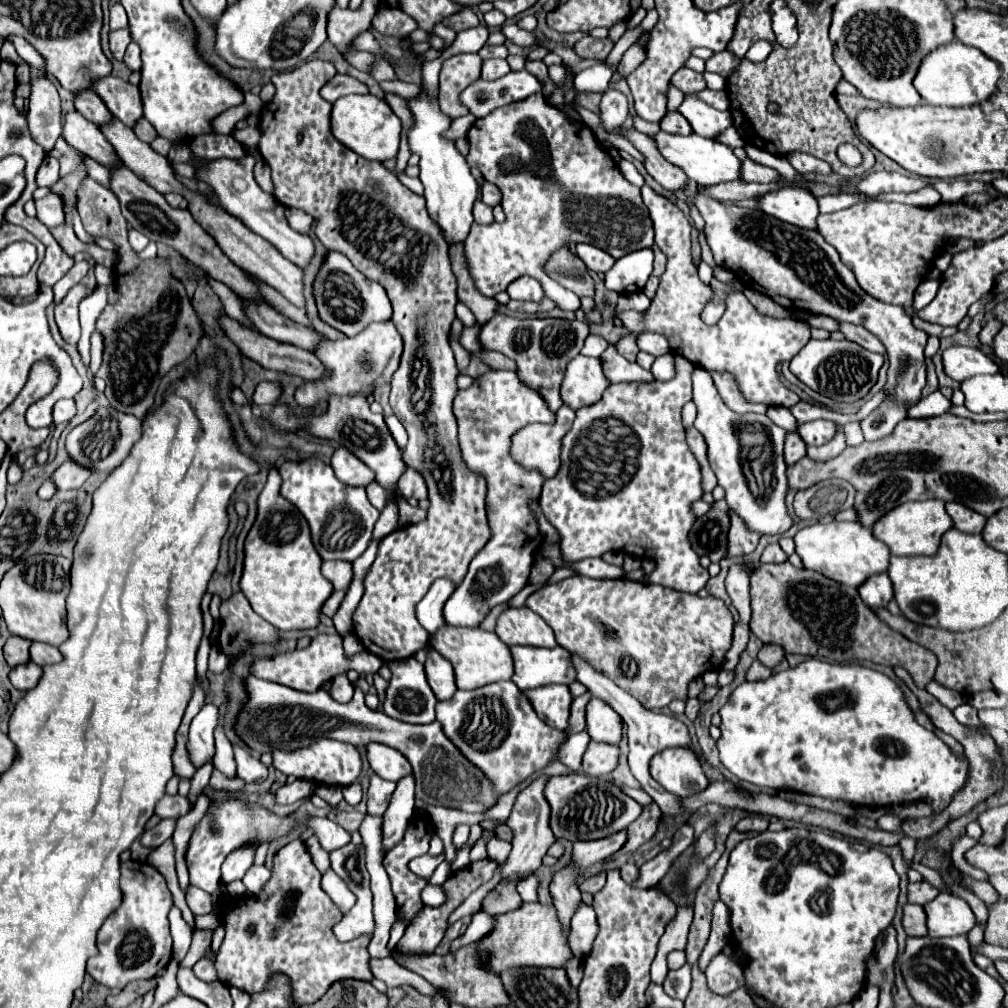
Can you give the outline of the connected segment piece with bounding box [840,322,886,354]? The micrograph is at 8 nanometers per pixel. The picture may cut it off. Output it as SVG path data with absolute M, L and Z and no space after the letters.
M842 322L842 324L840 324L840 332L842 332L848 340L860 344L862 348L866 348L866 350L870 350L870 352L886 354L884 344L882 344L874 334L870 334L866 328L862 328L862 326L854 326L854 324L844 324L844 322Z

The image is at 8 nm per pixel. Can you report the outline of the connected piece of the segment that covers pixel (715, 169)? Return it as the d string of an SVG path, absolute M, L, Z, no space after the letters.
M656 132L650 136L656 144L656 148L660 150L660 154L674 166L682 168L686 172L686 176L690 180L696 180L698 184L720 184L720 182L728 182L728 180L738 180L738 172L740 172L740 160L732 154L732 148L712 142L712 140L704 140L702 136L696 134L688 134L688 136L676 136L676 134L666 134L666 132Z

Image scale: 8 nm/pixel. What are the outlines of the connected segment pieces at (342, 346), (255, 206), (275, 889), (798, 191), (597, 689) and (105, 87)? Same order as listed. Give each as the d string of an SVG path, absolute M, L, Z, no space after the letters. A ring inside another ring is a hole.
M392 320L388 322L372 322L364 332L356 334L354 338L344 338L338 342L324 340L316 348L316 356L320 356L322 364L332 372L330 378L308 382L296 390L296 402L302 408L314 408L318 402L328 400L330 394L368 394L382 384L390 384L392 374L396 372L402 356L402 338Z
M246 154L240 160L226 160L226 158L222 158L222 160L216 160L216 162L208 164L206 168L200 168L198 170L198 178L202 182L210 184L216 190L216 194L220 196L220 202L226 208L228 214L240 218L252 232L260 234L272 246L276 246L282 256L292 260L296 266L304 268L310 262L312 254L314 254L312 240L288 226L286 216L284 216L284 206L280 202L276 202L276 198L272 194L266 194L256 184L256 180L252 176L252 168L254 168L254 158L250 154Z
M292 840L286 844L274 858L272 878L264 886L264 890L258 896L248 896L242 900L224 900L222 904L222 920L226 924L226 936L220 946L220 952L216 957L216 971L220 980L226 986L240 988L248 994L262 992L270 978L274 974L288 976L292 998L296 1006L306 1006L316 1002L336 980L342 978L356 978L356 980L374 980L369 968L370 954L368 954L368 942L370 936L360 936L352 942L338 942L332 928L342 920L340 908L330 900L330 896L324 892L321 886L322 874L312 864L310 852L302 840ZM254 924L254 934L248 934L246 928Z
M784 188L778 192L770 192L758 198L758 204L768 216L774 216L798 228L816 230L818 204L816 198L802 188Z
M570 654L570 660L572 660L572 666L576 668L576 680L582 682L592 696L596 698L602 698L604 702L608 702L622 718L622 722L626 724L626 738L628 738L628 764L630 764L630 770L634 774L634 778L642 784L642 788L654 798L654 802L660 806L662 814L664 816L678 816L684 812L684 806L682 806L682 798L680 796L672 796L668 794L658 782L654 782L650 778L650 772L648 772L648 762L650 758L664 750L664 748L670 747L691 747L691 739L688 736L688 728L676 720L674 716L666 716L666 714L654 714L652 710L644 708L634 696L630 696L628 692L624 692L620 686L616 686L610 678L606 678L604 674L596 672L582 656L576 656L576 654Z
M106 76L94 84L94 92L104 100L112 116L128 128L134 128L134 124L142 118L138 86L116 76Z

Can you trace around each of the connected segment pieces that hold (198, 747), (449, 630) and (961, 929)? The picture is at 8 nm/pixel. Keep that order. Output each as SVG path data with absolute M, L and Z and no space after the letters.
M206 704L192 720L188 732L188 752L196 768L208 764L214 756L214 728L218 724L218 708Z
M442 626L430 636L430 644L450 660L456 676L456 686L460 690L476 690L484 684L492 684L498 680L510 680L514 666L510 648L494 634L486 630L476 628L454 628L454 626Z
M938 894L928 906L924 906L924 912L930 938L962 936L968 934L976 924L966 900L952 894Z

